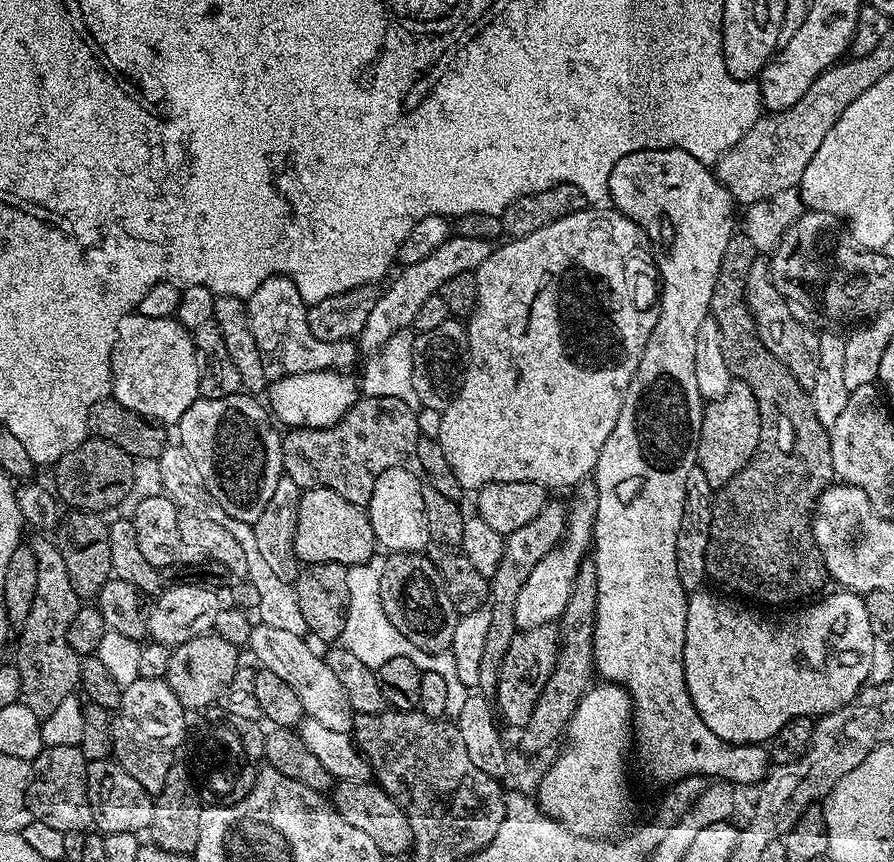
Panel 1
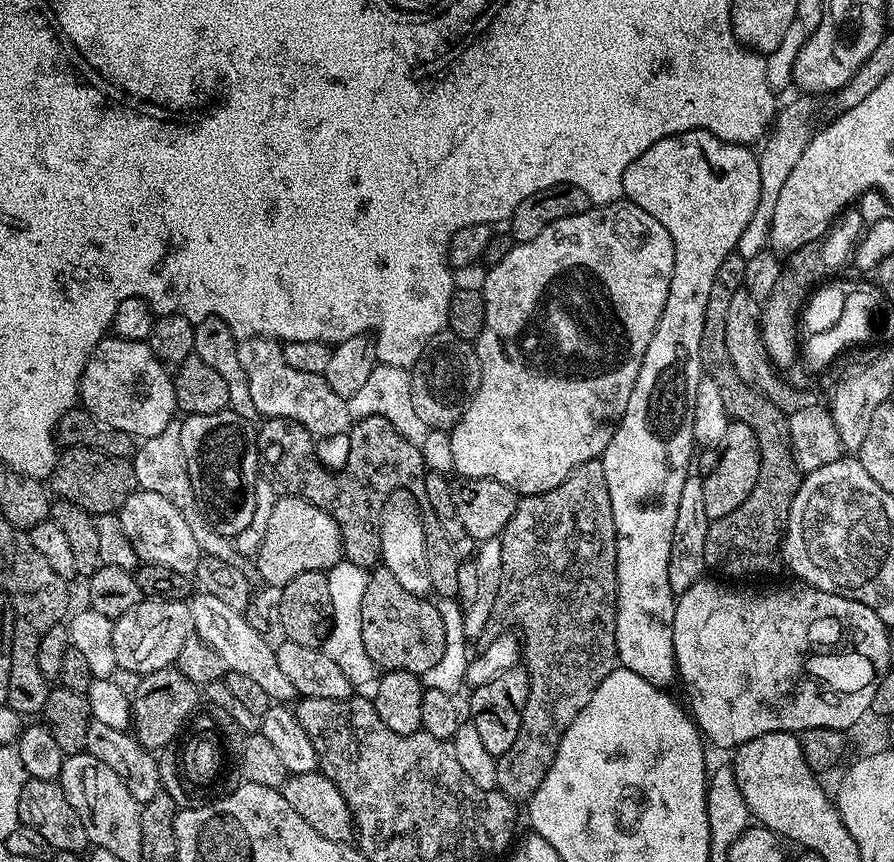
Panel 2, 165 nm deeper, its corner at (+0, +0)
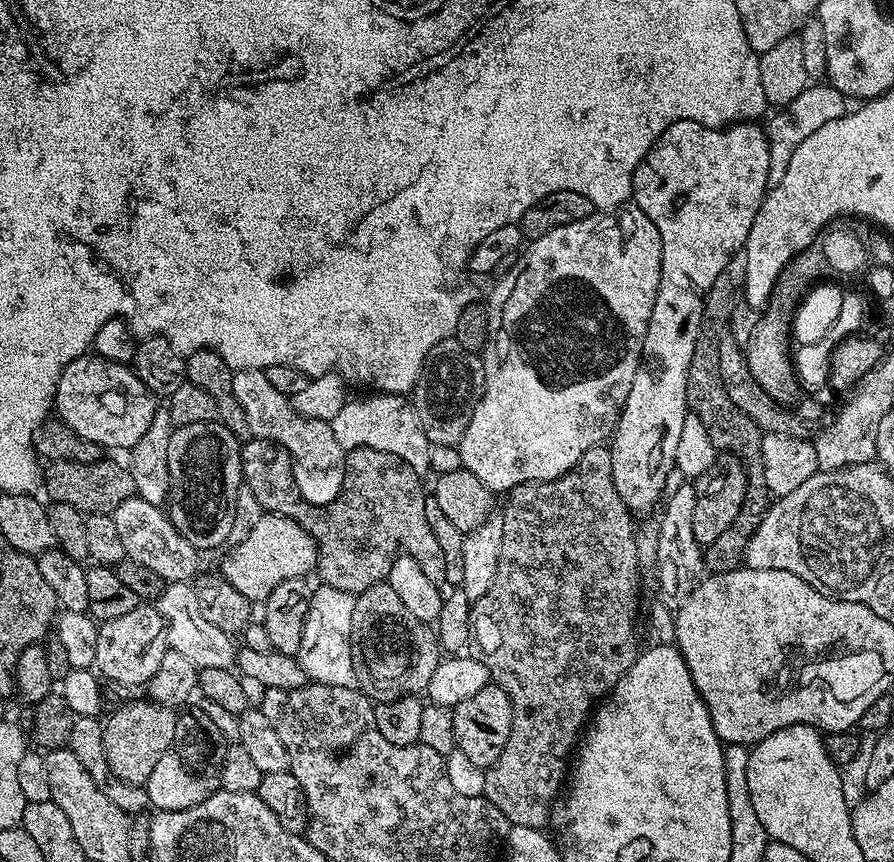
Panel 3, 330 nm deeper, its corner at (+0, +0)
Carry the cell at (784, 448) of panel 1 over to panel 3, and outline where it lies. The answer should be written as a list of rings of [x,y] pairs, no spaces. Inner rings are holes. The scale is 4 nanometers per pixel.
[[[737,254],[729,260],[726,270],[722,270],[722,274],[714,278],[714,286],[710,286],[706,294],[702,322],[698,330],[698,342],[694,342],[694,358],[690,358],[688,371],[688,406],[691,415],[700,419],[704,433],[714,447],[725,453],[735,454],[743,460],[748,476],[746,502],[742,502],[742,510],[738,510],[738,518],[734,518],[734,522],[730,522],[730,527],[703,549],[704,566],[709,573],[729,572],[731,568],[741,563],[744,547],[750,542],[754,530],[758,530],[765,512],[770,507],[770,497],[765,486],[765,468],[762,466],[763,433],[756,423],[750,422],[750,418],[734,406],[734,402],[730,402],[722,386],[716,361],[716,348],[720,344],[720,335],[729,327],[728,323],[736,312],[736,296],[738,300],[738,289],[743,283],[744,258],[743,255]]]

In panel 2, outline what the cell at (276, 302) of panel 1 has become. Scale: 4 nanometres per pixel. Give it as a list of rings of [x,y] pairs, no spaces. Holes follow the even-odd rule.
[[[244,338],[239,341],[238,362],[246,370],[250,382],[250,394],[254,397],[254,406],[264,418],[286,418],[298,422],[316,438],[336,436],[349,431],[353,423],[348,409],[348,401],[334,394],[323,375],[304,373],[296,370],[283,357],[282,344],[271,338]]]

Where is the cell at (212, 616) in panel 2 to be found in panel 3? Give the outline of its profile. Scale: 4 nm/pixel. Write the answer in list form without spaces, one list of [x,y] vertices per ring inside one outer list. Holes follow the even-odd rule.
[[[168,582],[158,601],[160,616],[168,634],[168,647],[173,652],[182,654],[188,661],[194,662],[196,669],[232,668],[237,645],[232,644],[233,637],[218,630],[206,618],[202,618],[202,609],[198,606],[195,587],[188,582]]]

